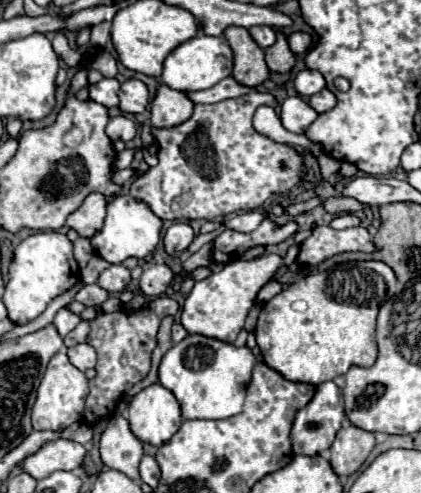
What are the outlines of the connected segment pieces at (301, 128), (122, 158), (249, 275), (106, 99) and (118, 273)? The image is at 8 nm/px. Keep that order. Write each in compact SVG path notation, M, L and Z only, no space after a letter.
M294 96L294 98L286 98L286 102L282 104L280 110L280 120L282 126L288 132L294 134L304 134L308 130L308 126L318 118L318 112L312 110L302 98Z
M126 148L126 150L118 152L118 154L116 154L116 158L114 158L114 162L112 162L112 170L122 170L122 168L128 168L128 166L132 164L135 152L135 148Z
M292 246L284 257L278 254L264 254L254 260L234 260L210 278L196 282L182 306L182 326L188 330L188 334L202 334L232 344L238 332L244 328L244 320L250 308L254 306L258 290L274 278L281 266L294 263L298 253L299 246Z
M102 78L98 84L90 86L90 100L106 108L118 106L118 90L120 90L120 82L116 78Z
M110 266L98 278L98 286L102 286L108 292L122 292L128 282L130 282L130 270L124 266Z

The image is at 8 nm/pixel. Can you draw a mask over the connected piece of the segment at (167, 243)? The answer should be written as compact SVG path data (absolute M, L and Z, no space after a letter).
M174 222L164 234L164 248L170 256L178 256L190 246L192 238L194 238L194 230L190 228L190 224Z

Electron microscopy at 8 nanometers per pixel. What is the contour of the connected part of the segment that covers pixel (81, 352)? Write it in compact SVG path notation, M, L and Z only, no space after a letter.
M86 342L70 348L70 350L68 350L68 358L70 358L70 362L72 362L78 370L82 370L82 372L88 370L88 368L94 368L96 362L98 362L96 350L94 350L90 344L86 344Z

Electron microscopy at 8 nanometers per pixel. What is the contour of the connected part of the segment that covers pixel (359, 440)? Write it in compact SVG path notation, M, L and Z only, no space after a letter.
M343 426L330 446L330 466L338 476L350 476L360 470L374 448L374 434L356 426Z

